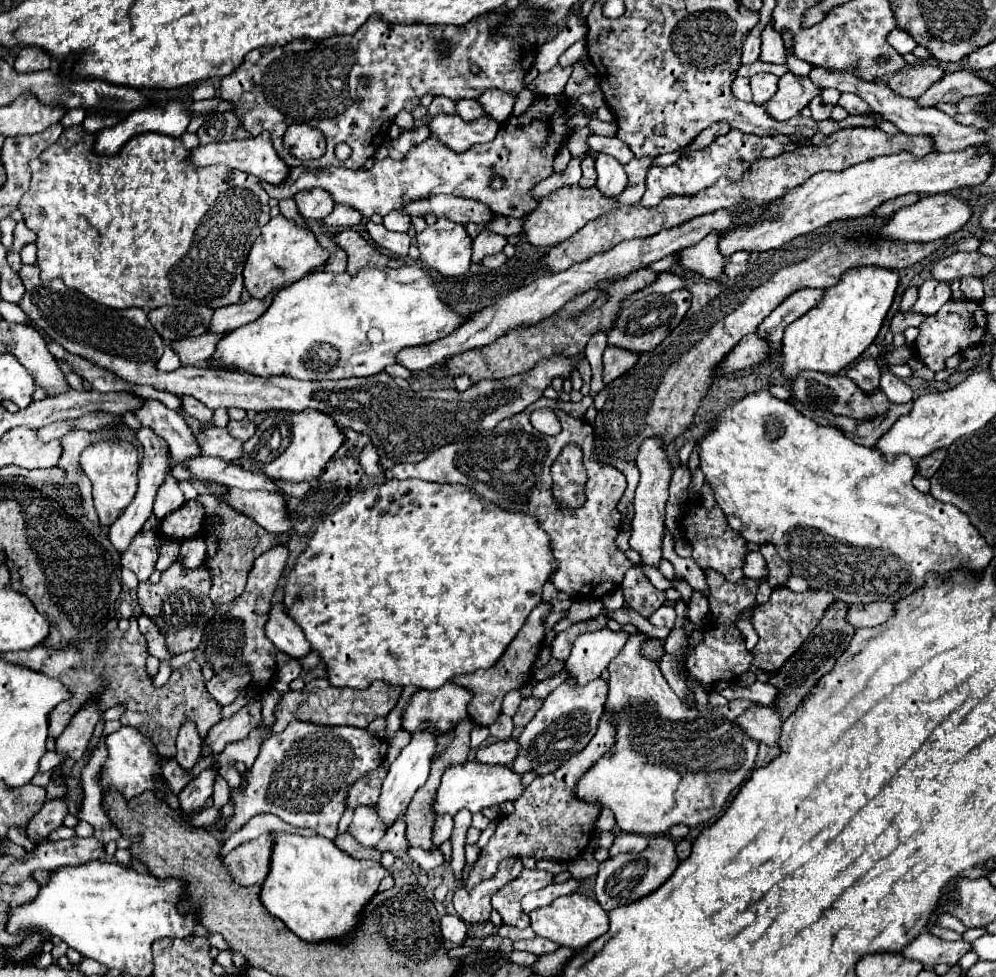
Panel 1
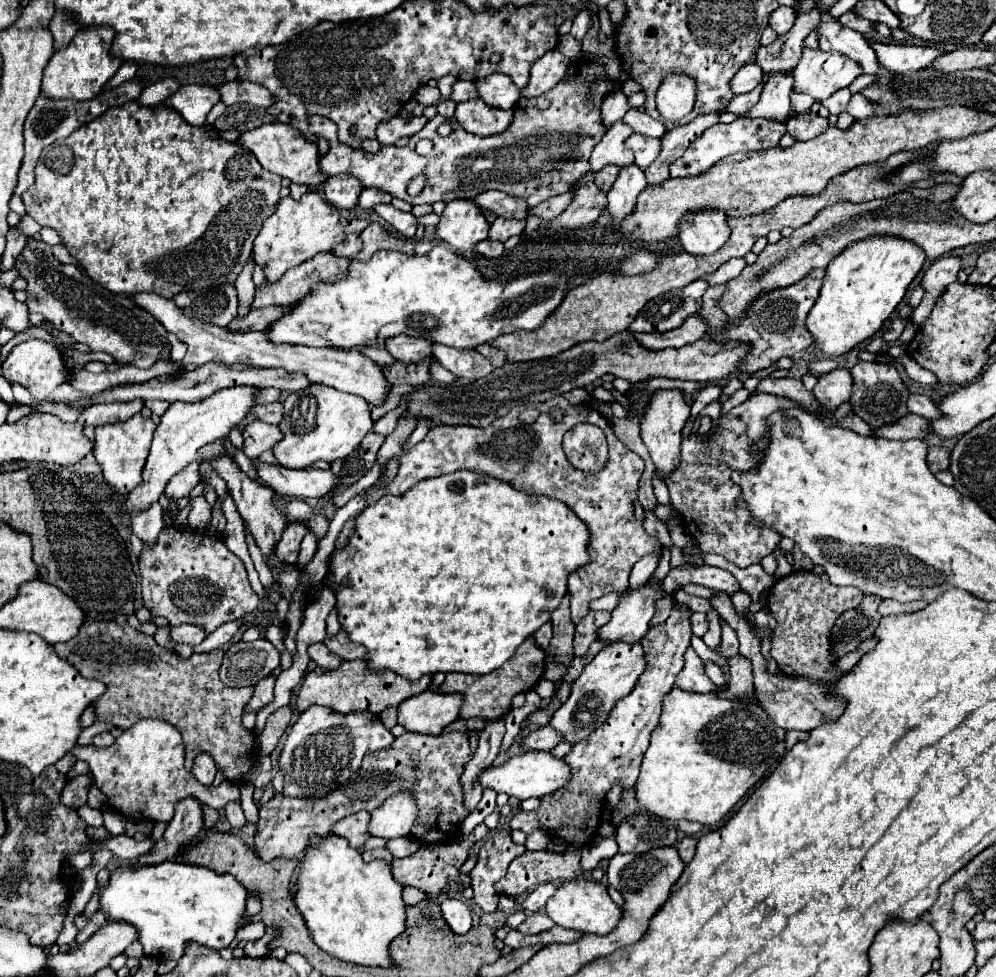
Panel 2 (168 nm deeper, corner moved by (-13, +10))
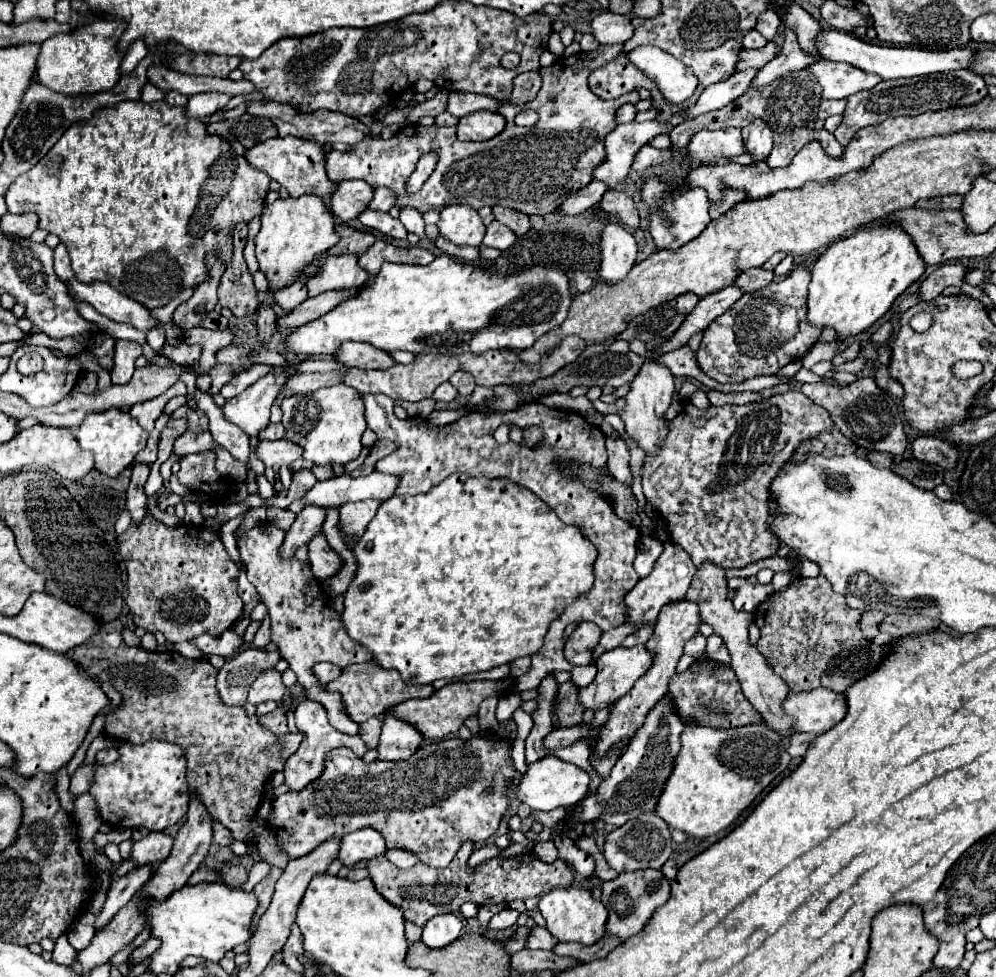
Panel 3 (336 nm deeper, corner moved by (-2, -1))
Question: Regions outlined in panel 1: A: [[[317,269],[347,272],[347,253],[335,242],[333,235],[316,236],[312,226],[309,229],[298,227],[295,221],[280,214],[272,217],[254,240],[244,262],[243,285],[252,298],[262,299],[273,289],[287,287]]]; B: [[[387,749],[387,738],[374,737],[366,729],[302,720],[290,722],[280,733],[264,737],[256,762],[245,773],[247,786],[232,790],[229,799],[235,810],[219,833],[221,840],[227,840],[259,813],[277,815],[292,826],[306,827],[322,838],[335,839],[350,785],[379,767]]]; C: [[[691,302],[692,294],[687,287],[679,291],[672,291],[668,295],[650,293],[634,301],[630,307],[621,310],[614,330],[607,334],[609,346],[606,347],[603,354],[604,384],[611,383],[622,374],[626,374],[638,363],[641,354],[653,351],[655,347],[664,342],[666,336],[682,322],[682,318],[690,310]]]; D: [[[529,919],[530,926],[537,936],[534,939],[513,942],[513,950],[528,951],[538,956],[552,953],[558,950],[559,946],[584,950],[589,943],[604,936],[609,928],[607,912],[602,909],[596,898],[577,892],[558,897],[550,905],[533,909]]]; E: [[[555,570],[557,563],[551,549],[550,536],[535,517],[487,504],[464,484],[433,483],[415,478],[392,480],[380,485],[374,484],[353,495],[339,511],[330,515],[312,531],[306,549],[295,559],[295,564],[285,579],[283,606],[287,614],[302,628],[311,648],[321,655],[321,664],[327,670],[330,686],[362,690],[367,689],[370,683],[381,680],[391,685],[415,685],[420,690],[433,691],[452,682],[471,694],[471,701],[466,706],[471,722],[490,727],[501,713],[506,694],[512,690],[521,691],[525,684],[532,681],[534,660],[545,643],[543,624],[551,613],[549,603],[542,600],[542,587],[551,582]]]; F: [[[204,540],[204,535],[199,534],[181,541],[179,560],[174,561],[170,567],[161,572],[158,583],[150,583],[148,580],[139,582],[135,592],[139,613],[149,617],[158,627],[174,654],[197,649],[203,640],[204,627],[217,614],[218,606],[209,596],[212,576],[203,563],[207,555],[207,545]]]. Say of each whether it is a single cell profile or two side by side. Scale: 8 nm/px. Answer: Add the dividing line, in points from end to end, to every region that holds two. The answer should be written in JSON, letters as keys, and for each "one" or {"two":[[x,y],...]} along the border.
{"A":{"two":[[317,236],[316,240],[328,252],[327,259],[319,268]]},"B":"one","C":{"two":[[609,345],[621,346],[641,353]]},"D":{"two":[[536,936],[548,938],[559,945]]},"E":{"two":[[542,601],[527,615],[525,623],[494,666],[472,673],[457,674],[451,681]]},"F":{"two":[[179,559],[190,568],[202,563]]}}

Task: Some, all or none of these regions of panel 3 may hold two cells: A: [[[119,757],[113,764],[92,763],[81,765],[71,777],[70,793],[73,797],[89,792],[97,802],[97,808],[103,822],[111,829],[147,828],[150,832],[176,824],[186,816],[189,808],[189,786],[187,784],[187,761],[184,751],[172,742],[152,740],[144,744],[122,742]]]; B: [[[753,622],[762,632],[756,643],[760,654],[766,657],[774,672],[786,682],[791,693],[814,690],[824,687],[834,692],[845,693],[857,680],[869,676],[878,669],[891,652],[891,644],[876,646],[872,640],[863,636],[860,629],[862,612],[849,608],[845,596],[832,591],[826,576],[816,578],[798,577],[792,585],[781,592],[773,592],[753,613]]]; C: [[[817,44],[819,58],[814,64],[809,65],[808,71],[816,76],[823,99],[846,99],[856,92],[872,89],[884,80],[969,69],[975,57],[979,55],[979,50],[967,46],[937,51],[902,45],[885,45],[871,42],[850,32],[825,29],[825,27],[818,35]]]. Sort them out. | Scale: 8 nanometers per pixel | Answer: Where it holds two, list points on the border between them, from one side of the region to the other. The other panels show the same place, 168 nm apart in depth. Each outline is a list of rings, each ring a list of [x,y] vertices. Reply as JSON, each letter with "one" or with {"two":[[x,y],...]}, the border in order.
{"A":{"two":[[97,763],[94,768],[89,791]]},"B":"one","C":{"two":[[819,58],[850,63],[863,71],[876,74],[881,80]]}}

